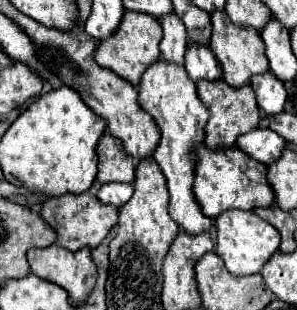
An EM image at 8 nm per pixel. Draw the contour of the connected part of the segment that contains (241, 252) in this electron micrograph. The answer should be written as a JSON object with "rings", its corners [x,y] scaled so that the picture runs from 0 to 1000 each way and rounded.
{"rings":[[[764,677],[724,710],[731,735],[731,819],[751,832],[758,865],[791,890],[872,884],[892,845],[939,806],[939,748],[872,703],[859,684]]]}

